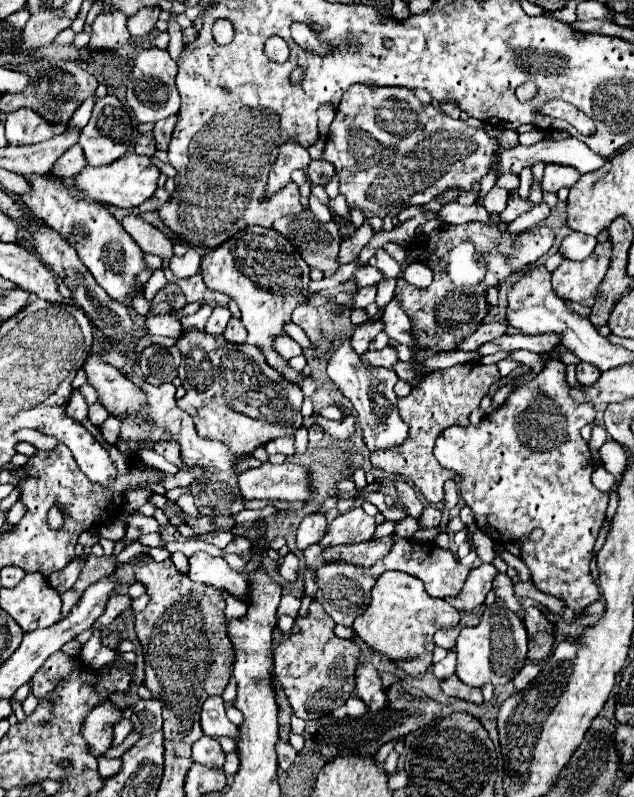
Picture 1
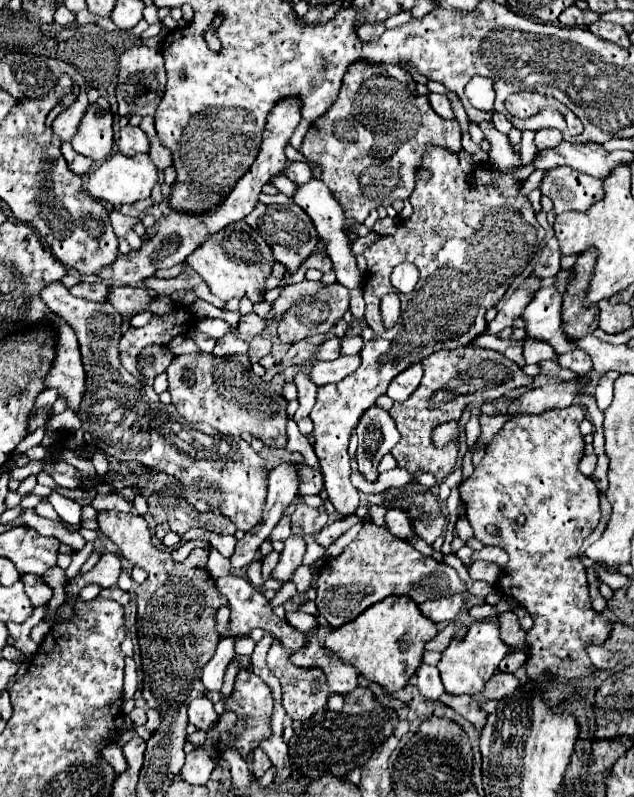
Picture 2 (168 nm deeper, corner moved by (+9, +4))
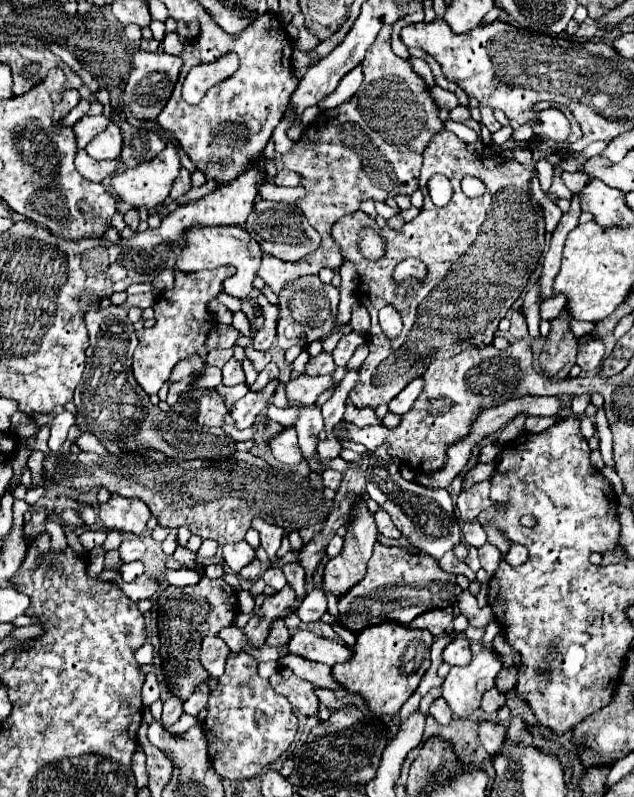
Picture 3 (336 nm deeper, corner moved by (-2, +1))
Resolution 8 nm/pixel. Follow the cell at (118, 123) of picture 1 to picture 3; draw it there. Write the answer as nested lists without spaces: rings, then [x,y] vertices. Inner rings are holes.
[[[111,123],[111,127],[107,127],[107,131],[99,133],[85,147],[85,151],[93,159],[117,159],[121,153],[121,129],[115,123]]]

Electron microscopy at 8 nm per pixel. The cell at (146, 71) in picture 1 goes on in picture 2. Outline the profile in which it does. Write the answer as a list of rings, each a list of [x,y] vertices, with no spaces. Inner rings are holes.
[[[136,44],[130,50],[126,50],[120,56],[120,72],[118,72],[118,114],[120,116],[154,116],[158,110],[158,104],[162,102],[166,92],[166,70],[164,70],[164,58],[158,48]]]

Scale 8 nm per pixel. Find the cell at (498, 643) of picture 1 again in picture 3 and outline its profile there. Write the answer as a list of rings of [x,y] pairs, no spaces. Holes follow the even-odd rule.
[[[471,643],[471,653],[471,663],[467,667],[453,667],[443,681],[443,699],[455,719],[467,719],[479,709],[483,693],[495,687],[495,677],[503,667],[497,655],[481,643]]]

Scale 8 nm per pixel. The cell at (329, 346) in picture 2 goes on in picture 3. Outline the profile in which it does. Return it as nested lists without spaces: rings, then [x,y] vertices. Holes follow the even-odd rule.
[[[321,351],[317,357],[313,357],[313,359],[307,363],[305,373],[307,373],[307,375],[313,375],[313,377],[317,377],[317,375],[331,375],[331,373],[335,371],[335,367],[337,367],[337,365],[333,363],[331,353]]]

